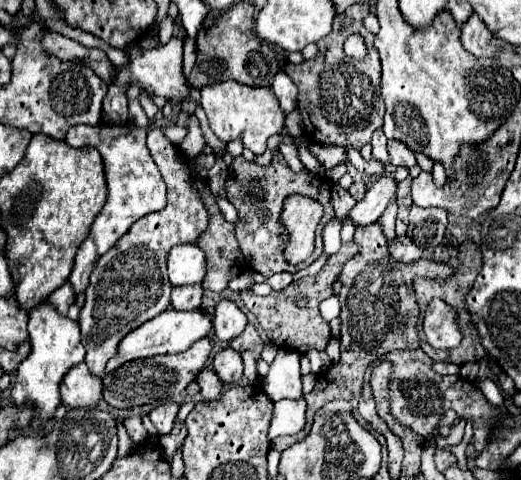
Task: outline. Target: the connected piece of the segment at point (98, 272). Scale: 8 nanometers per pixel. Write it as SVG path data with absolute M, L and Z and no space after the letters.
M159 127L149 129L147 147L167 185L167 205L165 209L135 221L129 233L125 233L125 237L121 237L121 241L117 241L117 245L113 245L113 249L109 249L109 253L97 261L89 277L89 285L85 289L85 305L79 313L79 325L83 337L81 341L87 349L85 363L93 375L105 373L105 363L117 353L117 345L125 333L133 331L169 307L169 249L179 243L193 243L201 235L193 235L193 223L197 221L197 213L201 213L201 201L191 185L189 163Z

